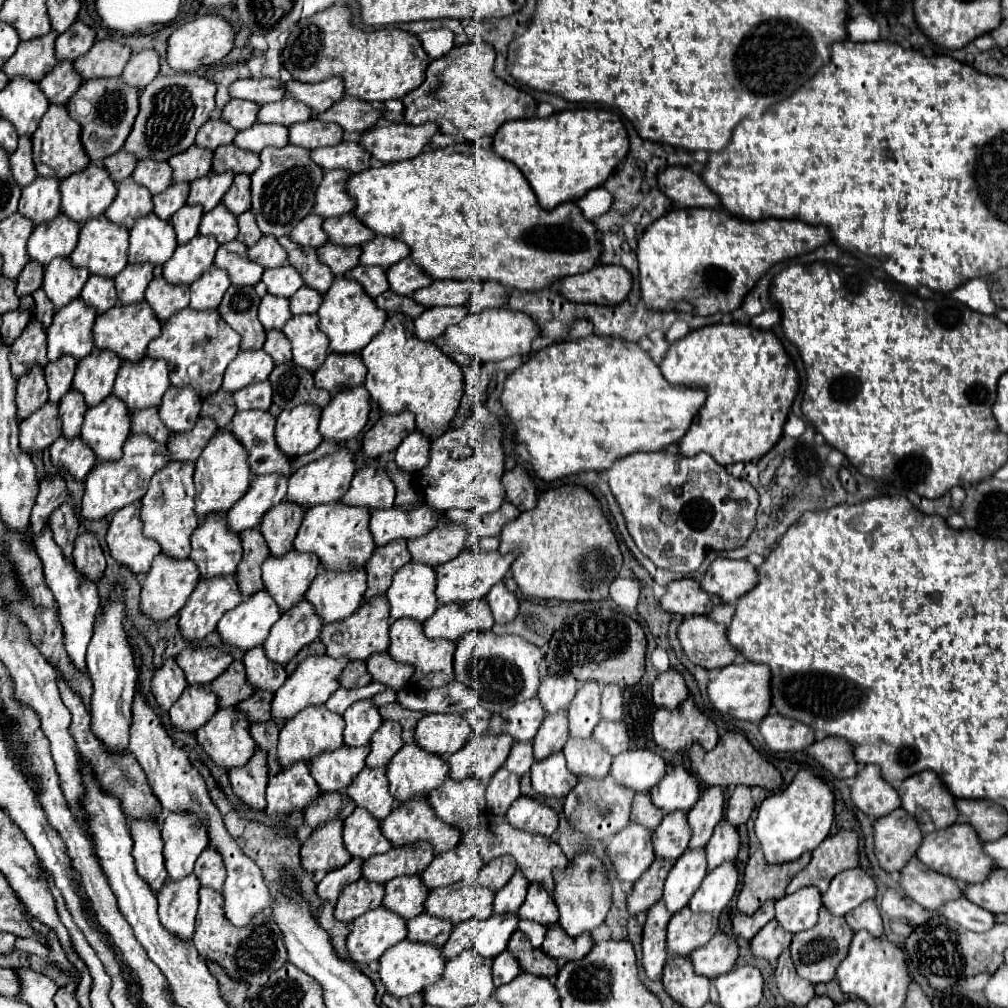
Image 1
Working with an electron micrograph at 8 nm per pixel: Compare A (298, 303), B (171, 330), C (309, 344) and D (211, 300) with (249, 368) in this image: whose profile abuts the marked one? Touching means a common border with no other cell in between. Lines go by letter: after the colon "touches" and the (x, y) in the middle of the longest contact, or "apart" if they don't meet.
A: apart
B: touches (227, 367)
C: apart
D: apart

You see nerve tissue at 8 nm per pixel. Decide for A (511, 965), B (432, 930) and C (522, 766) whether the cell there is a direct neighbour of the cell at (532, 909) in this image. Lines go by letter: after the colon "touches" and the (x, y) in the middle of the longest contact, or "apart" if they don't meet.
A: apart
B: apart
C: apart

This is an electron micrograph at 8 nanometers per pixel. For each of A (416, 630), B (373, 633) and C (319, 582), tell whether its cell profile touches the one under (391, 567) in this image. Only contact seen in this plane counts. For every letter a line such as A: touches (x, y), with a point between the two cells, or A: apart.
A: apart
B: touches (374, 596)
C: touches (366, 583)

